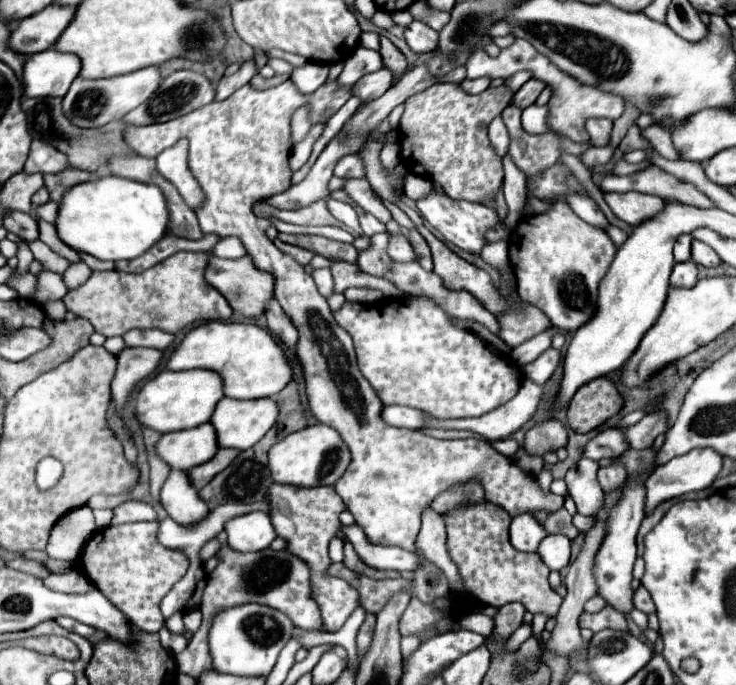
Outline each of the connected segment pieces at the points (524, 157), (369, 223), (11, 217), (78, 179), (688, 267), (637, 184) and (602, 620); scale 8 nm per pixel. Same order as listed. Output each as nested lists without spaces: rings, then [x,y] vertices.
[[[508,105],[502,111],[504,125],[510,133],[510,155],[514,163],[526,173],[528,179],[538,177],[542,171],[558,163],[560,151],[566,147],[564,141],[558,141],[556,133],[544,133],[544,135],[530,135],[522,129],[520,123],[522,109],[516,105]]]
[[[354,203],[354,209],[358,211],[358,217],[360,217],[360,225],[362,225],[362,231],[364,231],[364,235],[368,235],[368,237],[372,237],[372,235],[376,235],[376,233],[382,233],[382,231],[386,231],[386,225],[384,223],[380,223],[374,215],[370,215],[370,213],[364,213],[362,211],[362,207],[358,207],[356,203]]]
[[[6,211],[4,213],[4,227],[10,233],[16,233],[24,241],[34,241],[38,239],[38,223],[34,221],[32,215],[22,213],[22,211]]]
[[[66,169],[58,175],[44,175],[44,183],[46,183],[46,189],[50,191],[50,199],[58,201],[58,203],[68,189],[72,189],[78,183],[86,183],[90,179],[92,179],[92,175],[82,173],[80,169]]]
[[[686,261],[686,263],[676,263],[672,269],[672,277],[670,283],[678,285],[678,287],[692,287],[698,281],[698,267],[694,261]]]
[[[656,165],[630,175],[604,175],[600,191],[646,191],[662,199],[676,199],[696,207],[714,207],[714,201],[698,191],[692,183],[686,183]]]
[[[610,607],[602,609],[600,613],[594,613],[594,615],[584,611],[578,621],[580,621],[580,623],[578,623],[580,629],[588,627],[588,629],[592,629],[594,633],[598,633],[598,631],[602,631],[602,629],[620,629],[620,631],[626,631],[626,629],[628,629],[626,617],[624,617],[622,613],[610,609]]]

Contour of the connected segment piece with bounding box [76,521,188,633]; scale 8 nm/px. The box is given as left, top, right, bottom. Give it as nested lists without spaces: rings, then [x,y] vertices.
[[[154,521],[106,527],[102,529],[102,541],[96,541],[96,549],[82,549],[82,555],[76,561],[80,573],[84,573],[96,589],[100,589],[138,629],[146,633],[156,633],[164,625],[160,601],[188,569],[182,551],[166,549],[158,543],[158,525],[160,523]]]

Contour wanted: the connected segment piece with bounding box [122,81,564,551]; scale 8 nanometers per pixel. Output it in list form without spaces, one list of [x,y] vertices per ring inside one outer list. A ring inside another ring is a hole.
[[[284,81],[278,87],[266,89],[266,91],[256,91],[250,85],[244,85],[238,89],[234,95],[230,95],[226,101],[214,101],[206,107],[200,107],[188,115],[176,117],[166,123],[154,123],[154,125],[126,125],[124,135],[126,143],[130,149],[134,149],[136,155],[142,157],[158,157],[164,149],[172,147],[178,143],[178,139],[188,137],[188,167],[196,181],[200,183],[204,191],[204,203],[198,207],[196,215],[200,221],[200,227],[204,233],[214,233],[220,239],[224,237],[238,237],[246,249],[246,253],[252,257],[254,267],[260,271],[266,271],[274,277],[274,297],[282,305],[284,313],[290,317],[294,327],[298,329],[298,345],[296,353],[304,365],[304,377],[306,377],[306,393],[308,393],[308,403],[312,415],[336,429],[340,437],[346,441],[352,453],[350,467],[346,473],[336,481],[334,489],[342,497],[342,501],[348,505],[348,511],[354,515],[356,523],[362,527],[366,537],[376,543],[376,545],[396,545],[406,551],[414,551],[414,541],[420,531],[422,523],[422,511],[430,507],[430,501],[438,497],[438,493],[444,493],[452,485],[458,483],[468,483],[468,481],[478,481],[484,487],[484,497],[486,501],[506,509],[510,517],[522,515],[522,513],[534,513],[534,509],[550,509],[556,513],[564,505],[564,497],[558,497],[554,493],[544,493],[534,477],[528,473],[522,473],[518,465],[514,465],[512,459],[500,455],[498,451],[492,449],[488,441],[480,439],[456,439],[456,441],[442,441],[424,435],[422,431],[410,431],[410,429],[398,429],[390,427],[382,421],[382,401],[378,399],[376,391],[372,385],[362,377],[358,365],[356,365],[356,353],[352,347],[352,337],[338,325],[334,325],[334,317],[330,313],[330,307],[326,299],[318,293],[316,283],[312,275],[290,255],[282,253],[276,249],[276,245],[264,235],[264,231],[273,224],[269,220],[257,218],[252,212],[252,203],[264,197],[272,197],[276,193],[286,191],[292,183],[292,171],[288,167],[288,155],[292,149],[290,143],[290,117],[292,113],[304,105],[310,103],[312,107],[312,121],[322,123],[330,119],[334,111],[338,111],[346,101],[350,99],[350,87],[340,89],[336,81],[324,83],[318,91],[312,95],[302,95],[294,87],[292,81]]]

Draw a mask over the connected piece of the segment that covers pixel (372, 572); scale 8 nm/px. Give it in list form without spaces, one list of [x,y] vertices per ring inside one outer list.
[[[344,541],[344,565],[346,565],[348,569],[352,569],[352,571],[356,571],[356,573],[360,573],[360,575],[368,575],[368,577],[372,577],[372,579],[400,577],[398,571],[378,571],[378,569],[372,569],[372,567],[364,565],[364,563],[360,561],[360,557],[356,555],[356,551],[354,551],[354,547],[352,547],[350,541]]]

